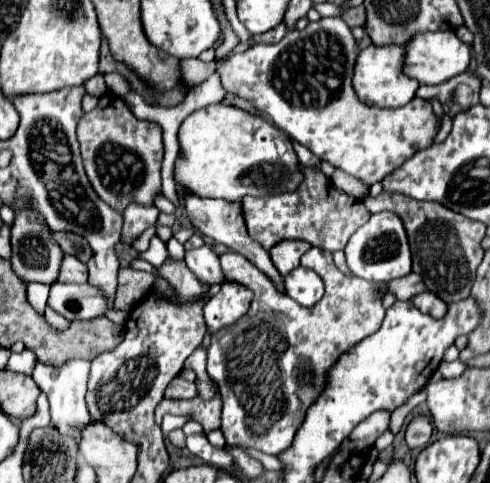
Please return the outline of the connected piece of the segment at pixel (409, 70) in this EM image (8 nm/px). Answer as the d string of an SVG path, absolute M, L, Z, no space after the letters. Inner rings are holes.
M435 31L435 33L421 33L407 45L407 57L403 71L417 79L421 85L439 85L449 81L449 77L465 73L471 63L471 47L465 45L453 31Z

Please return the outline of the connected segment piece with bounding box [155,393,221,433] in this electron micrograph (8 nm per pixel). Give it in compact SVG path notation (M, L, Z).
M215 393L211 399L203 399L201 395L195 395L193 399L163 399L155 409L155 423L161 425L165 415L183 415L191 417L193 421L201 423L205 433L219 429L221 425L221 397Z

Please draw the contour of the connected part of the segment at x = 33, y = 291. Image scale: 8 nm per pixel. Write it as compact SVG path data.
M33 282L27 284L27 299L32 307L41 315L45 315L46 302L50 291L50 285Z

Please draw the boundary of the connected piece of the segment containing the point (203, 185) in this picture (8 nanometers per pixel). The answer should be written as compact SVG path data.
M207 105L193 111L179 127L179 157L173 167L173 179L185 187L189 193L199 197L219 197L227 201L241 201L245 195L263 197L293 191L301 183L301 173L297 169L297 155L291 141L281 129L265 121L259 115L245 113L233 105Z

